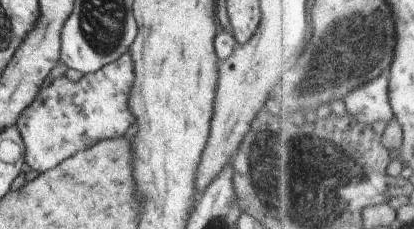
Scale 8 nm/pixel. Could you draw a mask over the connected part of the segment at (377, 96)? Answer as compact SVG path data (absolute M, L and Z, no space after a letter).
M383 74L349 93L344 100L347 110L365 124L389 124L397 118L390 97L390 79L389 74Z

